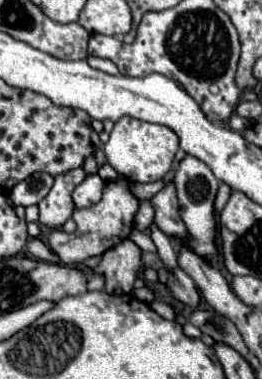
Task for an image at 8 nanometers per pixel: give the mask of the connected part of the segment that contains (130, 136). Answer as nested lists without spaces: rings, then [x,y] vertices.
[[[123,117],[115,123],[109,141],[105,143],[103,151],[107,163],[123,177],[137,181],[137,183],[153,183],[163,179],[163,175],[173,167],[175,153],[179,149],[179,137],[165,125],[145,123],[133,117]]]

